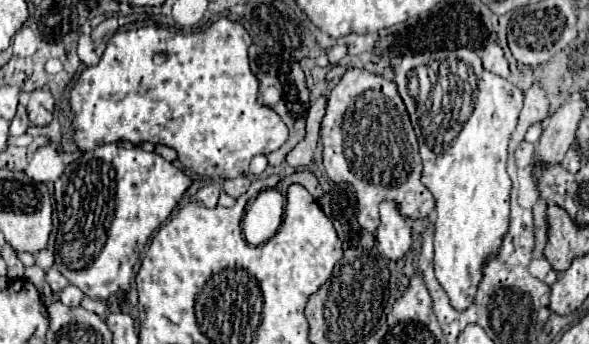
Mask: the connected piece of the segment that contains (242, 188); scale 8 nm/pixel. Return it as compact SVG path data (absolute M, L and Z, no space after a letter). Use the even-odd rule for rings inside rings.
M238 176L238 178L232 178L232 180L224 180L224 192L232 198L238 198L242 196L250 186L250 178L248 176Z

